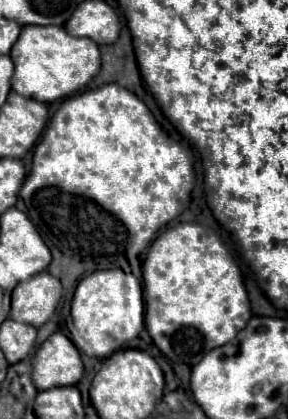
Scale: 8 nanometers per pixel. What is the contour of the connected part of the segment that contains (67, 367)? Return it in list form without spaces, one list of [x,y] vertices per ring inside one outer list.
[[[53,333],[33,357],[33,383],[39,391],[77,385],[83,377],[83,361],[77,347],[63,335]]]

